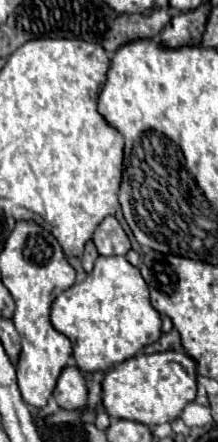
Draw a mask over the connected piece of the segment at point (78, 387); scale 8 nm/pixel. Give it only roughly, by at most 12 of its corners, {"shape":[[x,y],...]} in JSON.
{"shape":[[65,367],[53,399],[61,409],[81,411],[87,385],[77,367]]}

